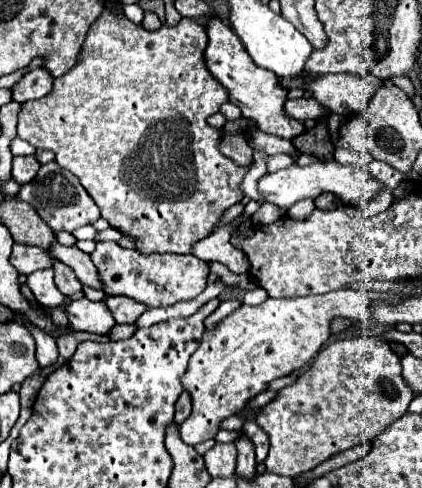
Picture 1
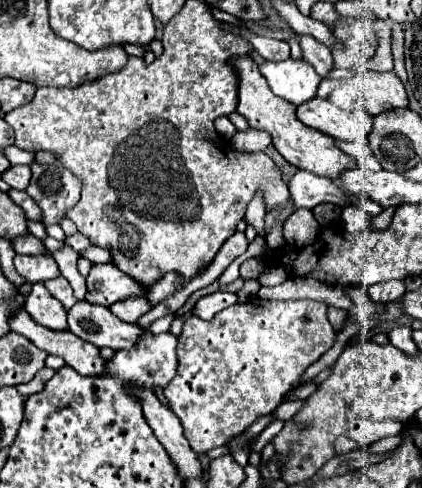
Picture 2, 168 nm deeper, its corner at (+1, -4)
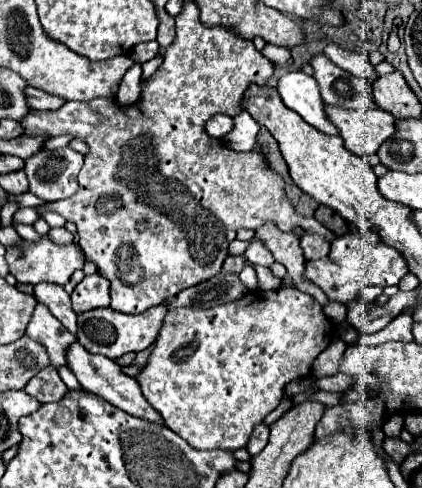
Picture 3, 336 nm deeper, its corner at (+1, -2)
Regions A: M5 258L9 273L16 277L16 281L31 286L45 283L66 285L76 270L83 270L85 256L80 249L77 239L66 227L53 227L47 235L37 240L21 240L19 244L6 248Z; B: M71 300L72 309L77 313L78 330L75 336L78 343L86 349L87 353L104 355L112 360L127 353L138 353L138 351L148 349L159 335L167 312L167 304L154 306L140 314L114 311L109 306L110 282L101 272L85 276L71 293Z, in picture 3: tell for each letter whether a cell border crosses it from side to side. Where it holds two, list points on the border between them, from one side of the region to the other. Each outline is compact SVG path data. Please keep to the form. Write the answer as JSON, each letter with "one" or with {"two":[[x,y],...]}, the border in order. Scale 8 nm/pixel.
{"A":{"two":[[47,233],[58,243],[76,241]]},"B":{"two":[[109,306],[92,308],[77,314]]}}

